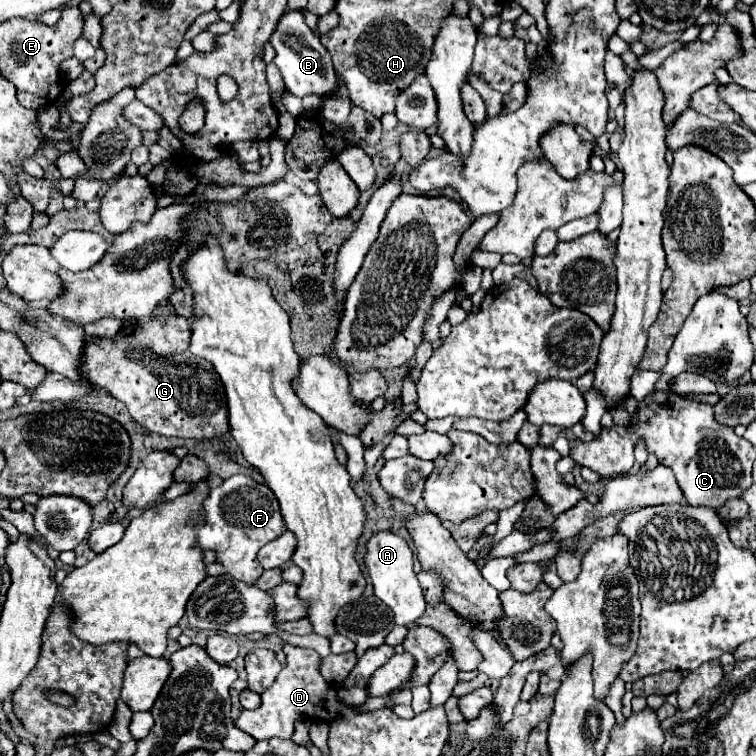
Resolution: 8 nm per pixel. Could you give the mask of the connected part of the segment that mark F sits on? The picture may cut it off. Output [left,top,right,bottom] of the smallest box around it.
[188,475,284,585]

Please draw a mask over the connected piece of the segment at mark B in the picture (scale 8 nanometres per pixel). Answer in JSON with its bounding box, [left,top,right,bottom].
[270,11,340,99]

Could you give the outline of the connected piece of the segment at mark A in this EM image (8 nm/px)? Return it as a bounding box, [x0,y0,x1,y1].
[364,531,426,625]

